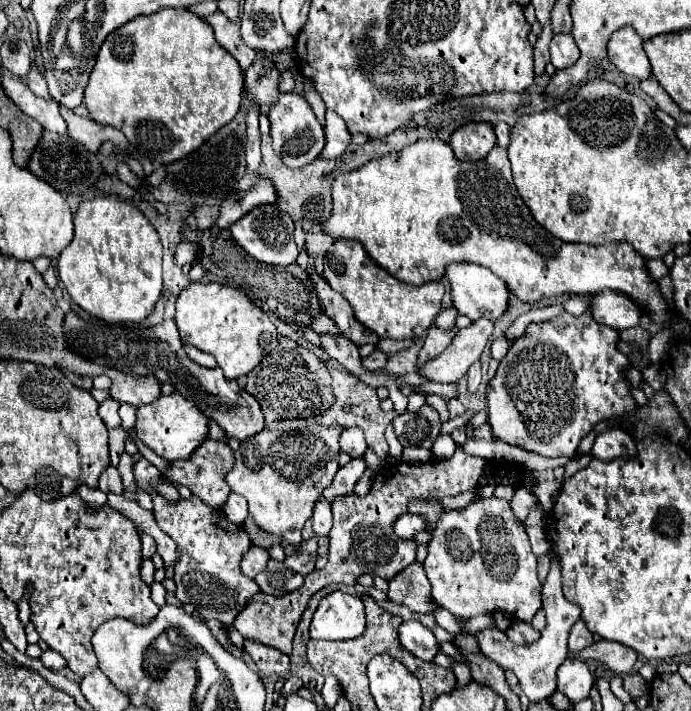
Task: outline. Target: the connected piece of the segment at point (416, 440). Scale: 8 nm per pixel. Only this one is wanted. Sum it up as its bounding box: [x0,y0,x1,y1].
[392,403,440,449]

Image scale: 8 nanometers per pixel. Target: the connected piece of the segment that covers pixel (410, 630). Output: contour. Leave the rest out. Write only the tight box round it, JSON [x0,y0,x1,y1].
[400,621,438,661]

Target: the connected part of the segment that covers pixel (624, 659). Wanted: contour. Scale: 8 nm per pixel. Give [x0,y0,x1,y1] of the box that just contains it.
[570,639,630,675]

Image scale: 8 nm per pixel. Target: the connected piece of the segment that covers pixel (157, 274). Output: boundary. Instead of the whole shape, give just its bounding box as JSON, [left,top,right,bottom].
[58,197,162,323]

